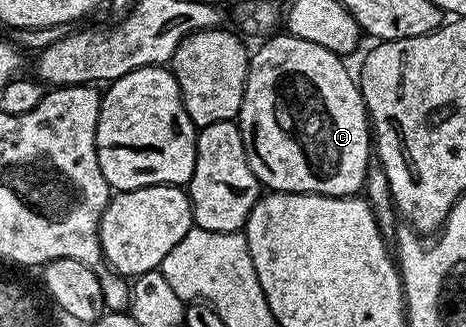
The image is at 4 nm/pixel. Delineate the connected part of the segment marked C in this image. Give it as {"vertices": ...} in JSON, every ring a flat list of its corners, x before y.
{"vertices":[[275,33,270,36,259,48,254,48,247,64,247,84,243,90,241,109,237,116,239,132,245,145,245,157,249,161,249,169,258,177,260,184,271,191,288,191,289,193,305,193,306,195,359,195,367,182,367,162,373,158,373,131,369,126,367,109,363,105,363,93,354,74,347,72,342,58,334,55,329,49,321,45,313,45,313,41,305,41,296,35]]}

